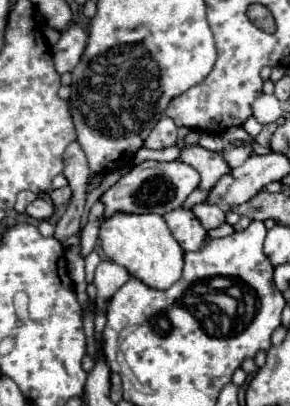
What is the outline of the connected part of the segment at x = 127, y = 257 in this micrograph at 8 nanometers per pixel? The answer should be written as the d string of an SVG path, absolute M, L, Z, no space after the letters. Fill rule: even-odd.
M112 215L110 219L100 223L100 241L106 257L122 267L128 269L128 273L136 279L140 279L144 285L152 289L168 289L182 277L184 267L184 251L178 245L178 241L170 235L170 229L160 215Z

